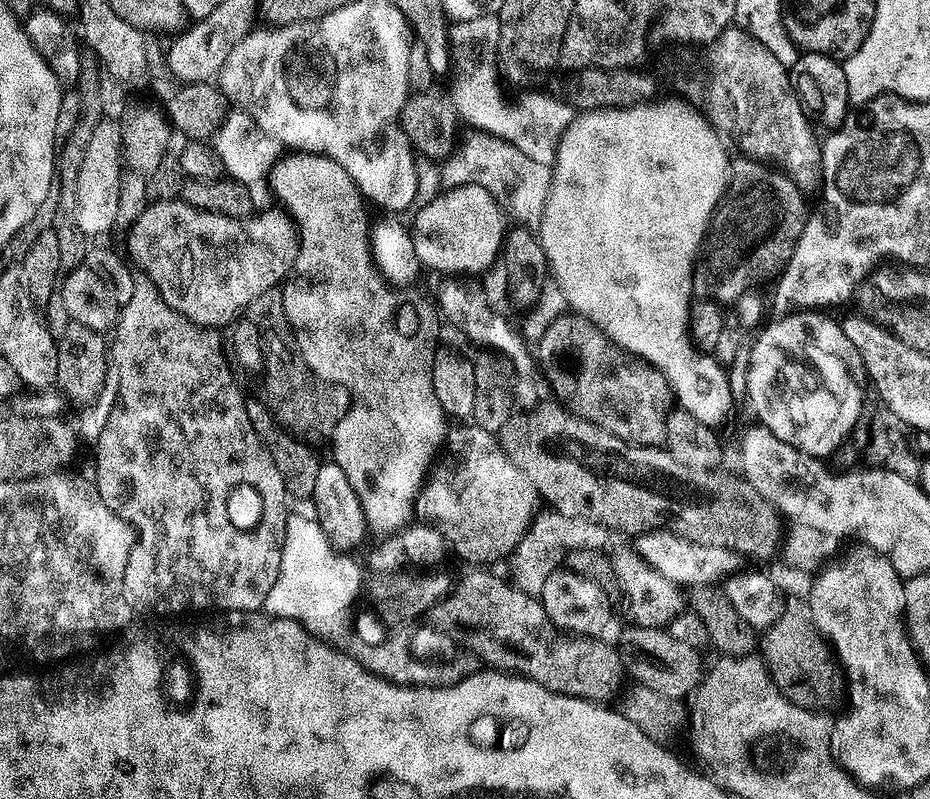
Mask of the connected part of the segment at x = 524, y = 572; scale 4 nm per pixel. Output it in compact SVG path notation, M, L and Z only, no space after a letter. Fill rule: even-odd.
M555 510L543 511L533 520L532 527L521 540L519 547L508 557L509 581L523 593L539 597L546 579L553 570L565 563L569 552L574 549L605 549L608 536L610 537L609 529L602 527L600 523L577 516L562 515Z

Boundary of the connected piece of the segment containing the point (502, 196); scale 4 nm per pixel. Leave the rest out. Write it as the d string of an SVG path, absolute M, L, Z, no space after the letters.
M472 130L463 135L462 151L453 151L441 163L440 182L443 189L464 185L476 185L488 194L489 199L499 205L504 214L517 225L529 230L540 227L542 210L545 209L546 194L552 181L551 167L534 162L516 146L488 132Z

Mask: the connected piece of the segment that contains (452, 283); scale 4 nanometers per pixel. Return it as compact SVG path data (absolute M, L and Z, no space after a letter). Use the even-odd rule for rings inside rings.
M448 276L442 280L444 281L438 288L438 298L436 297L441 319L470 341L484 344L483 347L493 351L502 352L512 360L514 368L513 405L521 411L527 411L540 403L545 403L549 399L548 394L551 394L552 388L543 376L543 371L538 365L529 343L517 329L512 330L502 315L496 314L495 310L490 307L484 288L478 282L480 280L472 276Z

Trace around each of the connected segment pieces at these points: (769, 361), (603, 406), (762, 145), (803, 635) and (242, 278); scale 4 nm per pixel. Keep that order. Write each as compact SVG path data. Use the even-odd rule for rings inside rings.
M792 310L776 318L773 324L767 324L759 329L747 353L748 400L760 419L757 421L772 431L774 438L782 438L782 442L790 442L790 446L811 456L828 458L858 422L866 389L864 360L854 350L850 338L846 338L843 327L823 311Z
M567 314L549 319L546 327L548 336L548 352L556 348L564 348L564 352L572 352L576 356L576 364L580 364L580 376L574 377L574 386L571 388L571 395L576 395L577 400L574 411L576 415L592 421L602 430L622 438L628 444L639 444L641 446L660 446L664 444L668 414L674 408L674 393L668 384L668 379L651 364L645 364L633 357L631 352L625 352L600 332L596 326L589 322L585 316Z
M729 26L718 34L706 48L708 65L708 112L717 129L722 130L725 137L732 136L732 140L741 148L743 155L749 160L759 162L764 166L771 166L779 170L791 180L794 187L803 194L809 194L821 187L822 169L820 167L821 141L816 140L812 133L813 121L802 110L792 88L792 78L789 69L784 68L782 62L774 58L766 46L756 41L750 33L737 26Z
M807 599L788 600L778 622L762 636L762 659L785 700L809 710L828 710L846 696L846 677L824 635L814 622Z
M187 199L157 200L127 229L131 261L154 282L164 301L178 314L204 328L223 330L258 294L277 287L291 273L298 251L298 229L287 211L260 212L243 224L223 212L205 212Z

